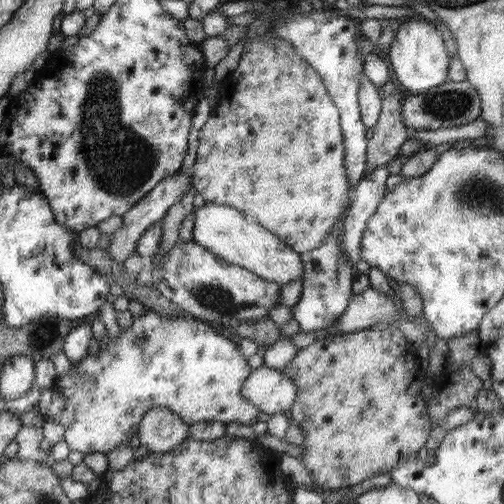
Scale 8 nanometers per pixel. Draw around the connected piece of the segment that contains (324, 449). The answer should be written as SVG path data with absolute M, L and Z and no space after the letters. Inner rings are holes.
M370 328L318 339L300 349L282 372L292 378L298 388L296 402L287 415L304 433L304 452L300 458L322 489L346 489L378 474L388 473L400 463L416 458L410 454L416 454L432 432L433 422L426 414L420 384L414 380L418 372L414 352L408 348L402 330Z

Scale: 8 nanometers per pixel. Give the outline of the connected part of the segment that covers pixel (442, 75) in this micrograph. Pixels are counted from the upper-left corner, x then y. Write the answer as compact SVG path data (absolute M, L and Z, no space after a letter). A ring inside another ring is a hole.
M404 16L399 19L402 21L400 28L396 30L397 36L388 48L388 58L390 59L389 66L392 74L395 75L398 85L407 92L414 94L422 94L435 88L438 84L444 84L448 81L448 50L442 42L440 32L430 26L428 22L415 20L410 16Z

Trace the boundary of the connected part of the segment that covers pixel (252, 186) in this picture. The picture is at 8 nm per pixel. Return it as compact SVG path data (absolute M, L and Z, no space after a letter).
M267 29L264 35L254 38L243 47L237 68L226 77L226 80L222 82L222 88L218 90L218 103L219 105L211 108L209 119L199 131L197 157L191 168L194 188L196 188L197 193L202 195L205 202L224 204L224 206L239 209L247 218L259 222L264 228L275 233L275 236L284 240L295 252L304 254L322 247L324 240L331 235L334 224L351 207L354 196L354 190L350 192L350 179L348 179L346 160L344 160L346 144L344 144L339 108L336 107L335 101L328 93L328 87L324 84L323 77L320 76L319 72L316 72L315 68L312 68L308 61L296 53L291 42L273 36L272 31Z

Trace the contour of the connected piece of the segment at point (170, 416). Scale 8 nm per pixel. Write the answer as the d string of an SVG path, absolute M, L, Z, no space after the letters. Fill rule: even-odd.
M150 408L138 424L140 444L146 446L149 452L164 455L188 437L189 424L170 408Z

